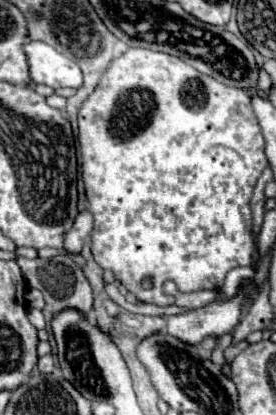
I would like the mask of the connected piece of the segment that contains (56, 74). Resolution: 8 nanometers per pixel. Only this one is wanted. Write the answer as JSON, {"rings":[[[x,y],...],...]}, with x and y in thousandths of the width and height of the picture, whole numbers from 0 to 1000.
{"rings":[[[163,101],[91,106],[112,188],[127,202],[170,202],[192,212],[286,212],[301,202],[301,173],[286,154]]]}

